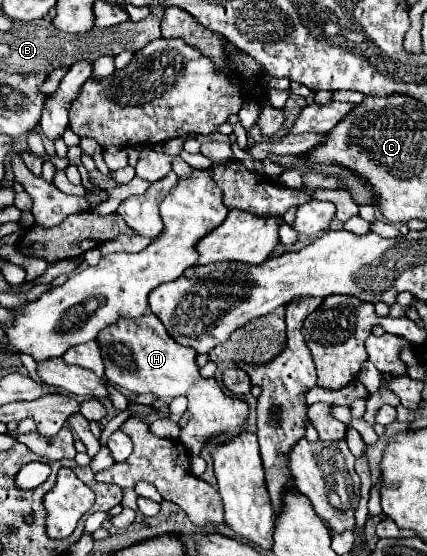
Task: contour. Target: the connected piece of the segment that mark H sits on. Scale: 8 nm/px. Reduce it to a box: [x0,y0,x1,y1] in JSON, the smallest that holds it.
[97,314,249,456]

